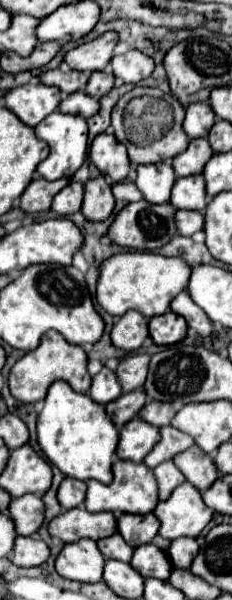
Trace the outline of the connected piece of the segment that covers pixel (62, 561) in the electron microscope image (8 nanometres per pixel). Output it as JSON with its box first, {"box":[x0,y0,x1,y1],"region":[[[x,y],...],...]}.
{"box":[54,539,104,583],"region":[[[82,539],[64,545],[54,565],[58,575],[62,575],[64,579],[96,583],[102,579],[104,557],[92,539]]]}

